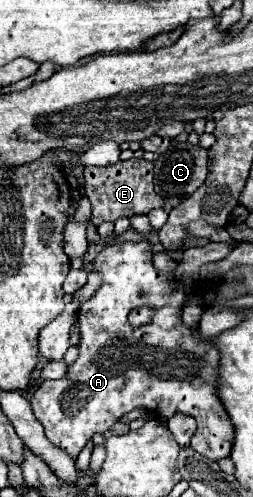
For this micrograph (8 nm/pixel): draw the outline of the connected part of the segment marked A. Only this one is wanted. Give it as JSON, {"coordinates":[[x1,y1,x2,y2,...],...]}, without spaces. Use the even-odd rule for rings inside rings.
{"coordinates":[[146,240,138,244,114,242,106,246,96,254,92,272,100,272,102,284,94,292,94,296,80,306,78,360,68,368,68,376,60,380,44,380,30,398,34,416,46,430,46,438,54,446,62,448,70,458,76,458,94,434,104,434,126,412,144,408,164,420,170,420,174,414,194,416,198,428,192,436,192,448,210,460,228,456,232,446,232,424,216,396,216,370,220,354,216,348,212,348,212,340,200,342,198,334,190,332,190,328,182,324,180,310,186,304,182,286,176,280,168,280,164,274,156,272,156,268,152,266,150,244],[144,304,156,310,154,320,146,326,130,328,128,312]]}

